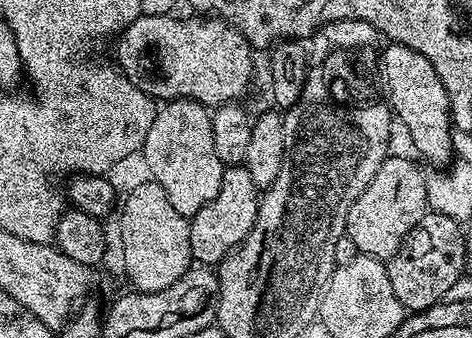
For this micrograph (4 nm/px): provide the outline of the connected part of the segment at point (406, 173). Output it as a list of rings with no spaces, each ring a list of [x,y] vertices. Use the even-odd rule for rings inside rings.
[[[390,156],[385,159],[379,172],[375,172],[371,184],[363,188],[359,200],[351,204],[345,221],[345,236],[351,238],[358,254],[388,260],[399,252],[411,228],[423,220],[429,209],[426,171],[421,171],[409,158]]]

